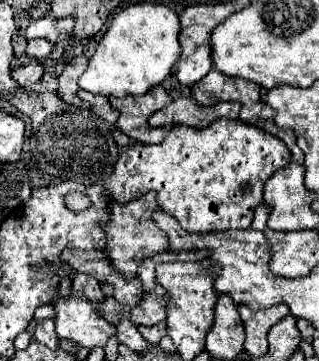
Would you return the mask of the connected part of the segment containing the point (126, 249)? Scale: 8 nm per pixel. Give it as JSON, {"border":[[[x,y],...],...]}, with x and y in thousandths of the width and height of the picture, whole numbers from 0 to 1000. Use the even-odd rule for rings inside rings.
{"border":[[[473,529],[451,540],[451,551],[426,551],[414,562],[376,568],[376,562],[345,562],[345,584],[351,584],[351,612],[332,618],[326,640],[332,640],[332,706],[339,717],[351,717],[351,734],[395,762],[401,773],[433,767],[433,740],[458,712],[495,706],[495,701],[533,701],[527,684],[527,657],[502,640],[502,629],[476,612],[476,596],[495,584],[495,562],[489,535]]]}

